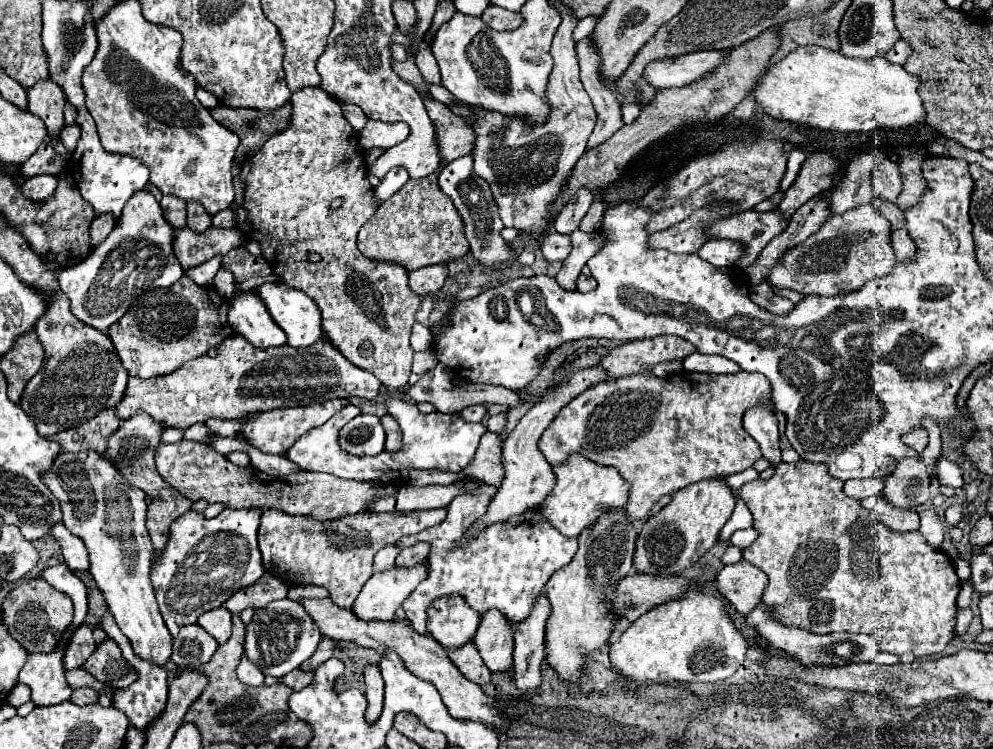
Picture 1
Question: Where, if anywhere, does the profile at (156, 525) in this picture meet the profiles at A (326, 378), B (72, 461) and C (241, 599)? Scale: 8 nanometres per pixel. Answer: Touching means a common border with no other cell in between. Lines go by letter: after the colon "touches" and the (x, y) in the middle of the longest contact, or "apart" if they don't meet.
A: touches (149, 414)
B: touches (137, 488)
C: apart

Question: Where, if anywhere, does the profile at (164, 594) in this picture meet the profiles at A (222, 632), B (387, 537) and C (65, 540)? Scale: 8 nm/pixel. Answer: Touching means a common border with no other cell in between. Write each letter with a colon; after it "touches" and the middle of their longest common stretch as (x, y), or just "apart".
A: touches (208, 610)
B: touches (258, 544)
C: apart

